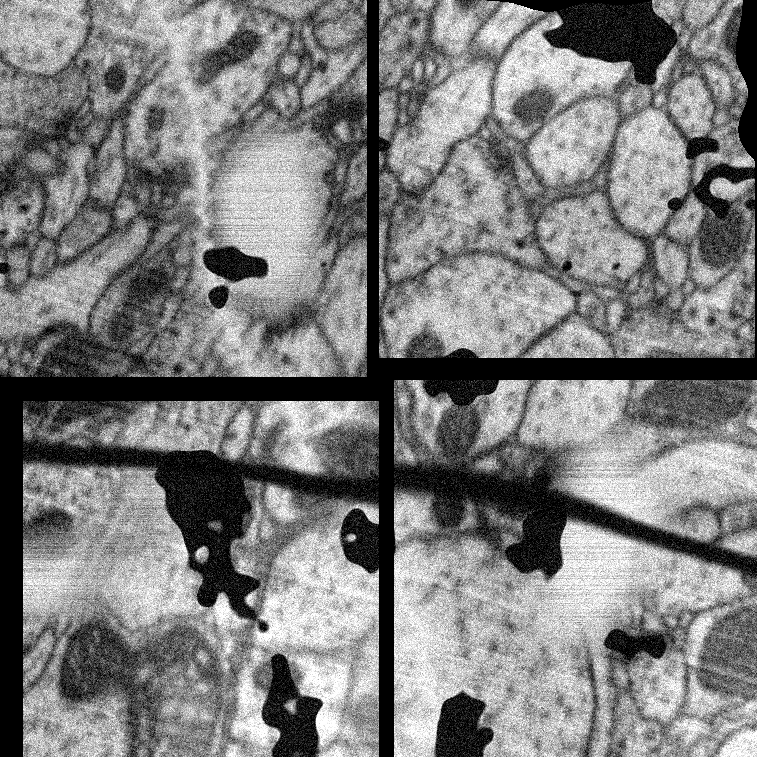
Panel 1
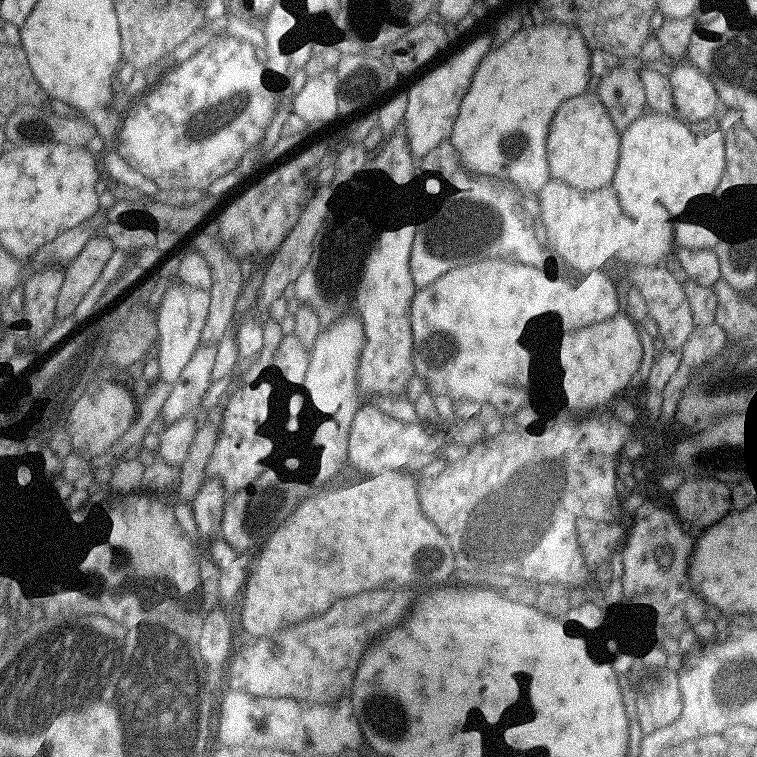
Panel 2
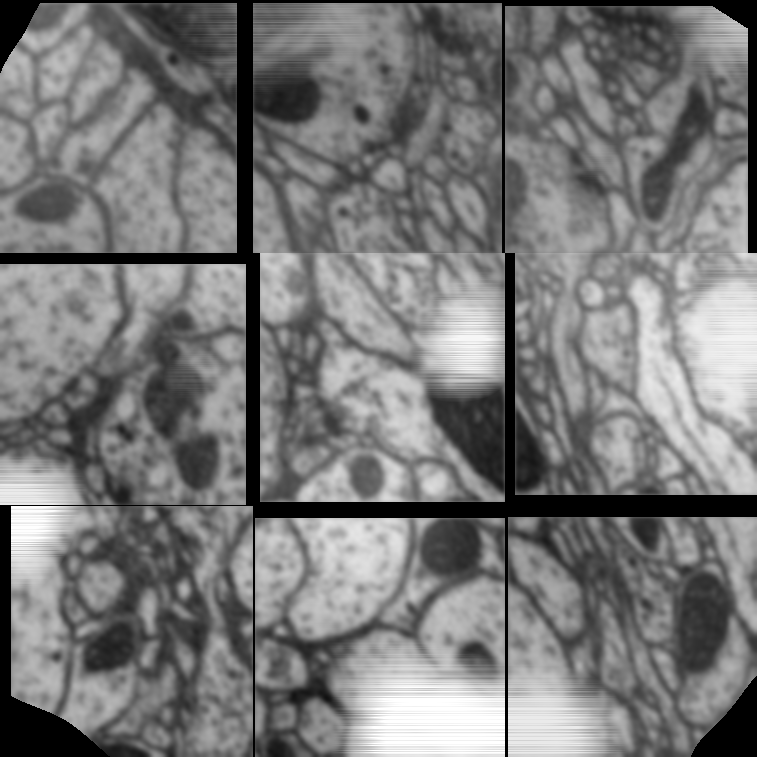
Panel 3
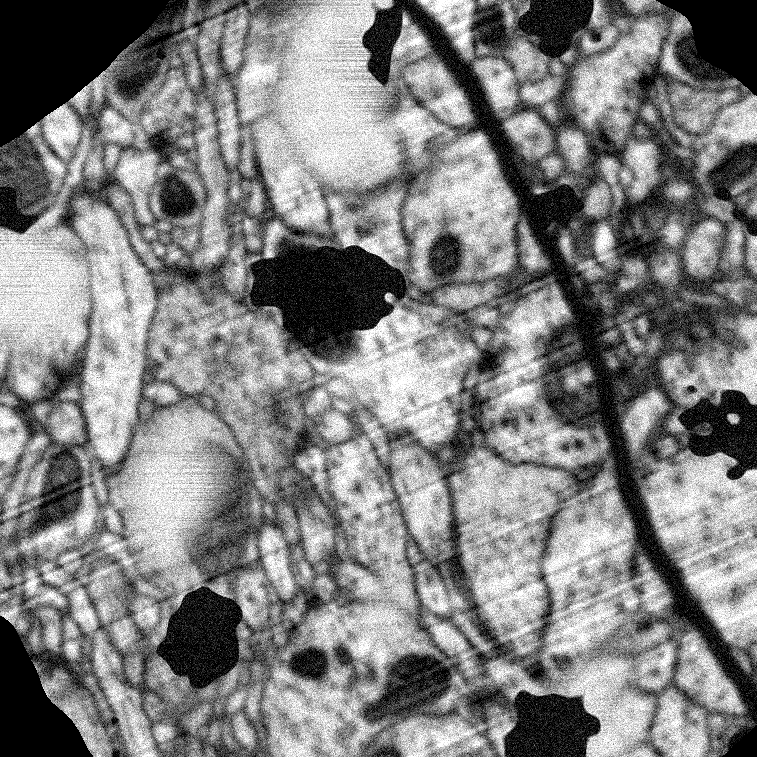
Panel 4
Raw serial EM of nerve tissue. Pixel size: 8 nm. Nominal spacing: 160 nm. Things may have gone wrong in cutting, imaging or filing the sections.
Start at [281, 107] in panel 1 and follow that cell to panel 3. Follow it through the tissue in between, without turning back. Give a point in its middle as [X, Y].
[685, 548]

